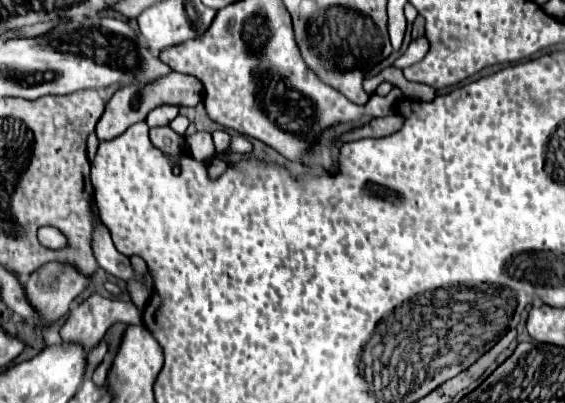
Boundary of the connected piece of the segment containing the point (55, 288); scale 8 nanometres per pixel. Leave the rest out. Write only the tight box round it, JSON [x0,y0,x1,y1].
[25,262,91,326]

